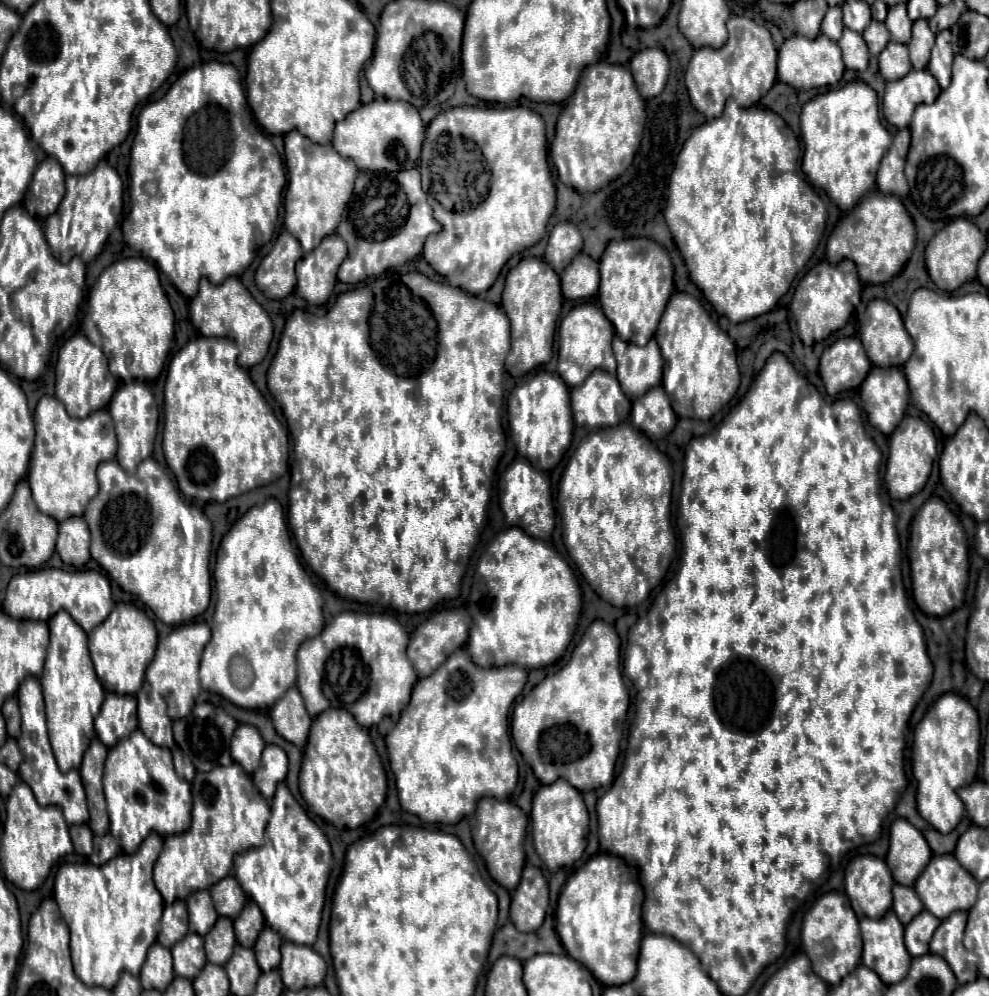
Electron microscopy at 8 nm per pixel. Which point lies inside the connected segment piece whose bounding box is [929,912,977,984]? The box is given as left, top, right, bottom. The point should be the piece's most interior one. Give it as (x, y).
(948, 940)

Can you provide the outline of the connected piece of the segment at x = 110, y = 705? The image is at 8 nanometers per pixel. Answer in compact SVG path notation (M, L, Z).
M107 694L99 716L95 718L97 738L111 748L117 740L137 728L137 700L133 696Z

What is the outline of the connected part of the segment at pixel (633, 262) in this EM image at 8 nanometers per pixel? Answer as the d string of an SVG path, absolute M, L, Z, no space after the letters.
M629 238L621 242L613 240L601 256L599 272L599 302L605 316L615 326L617 336L639 346L647 344L655 334L665 304L673 292L673 264L667 250L649 238Z

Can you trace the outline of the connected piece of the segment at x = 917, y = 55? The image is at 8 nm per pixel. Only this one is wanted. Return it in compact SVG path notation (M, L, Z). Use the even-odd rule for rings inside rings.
M927 20L913 22L913 38L907 46L909 46L911 64L913 64L915 70L925 70L927 68L933 44L935 44L935 34L929 30Z

